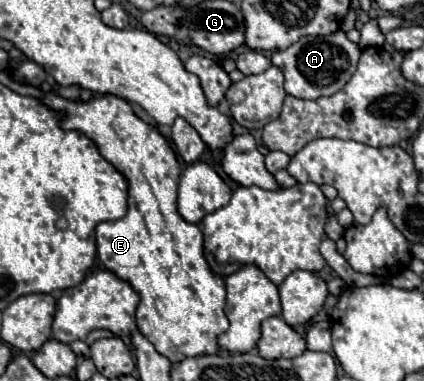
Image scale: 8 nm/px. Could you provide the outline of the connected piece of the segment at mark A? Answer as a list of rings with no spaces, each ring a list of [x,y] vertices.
[[[334,31],[332,35],[306,35],[288,49],[272,53],[272,65],[284,71],[284,91],[298,99],[318,99],[338,93],[356,71],[360,59],[360,47],[352,43],[346,33]]]

